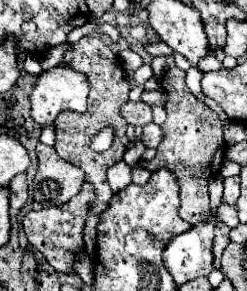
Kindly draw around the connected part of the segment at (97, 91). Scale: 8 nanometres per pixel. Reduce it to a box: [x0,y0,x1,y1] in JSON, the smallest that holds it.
[55,36,129,260]

